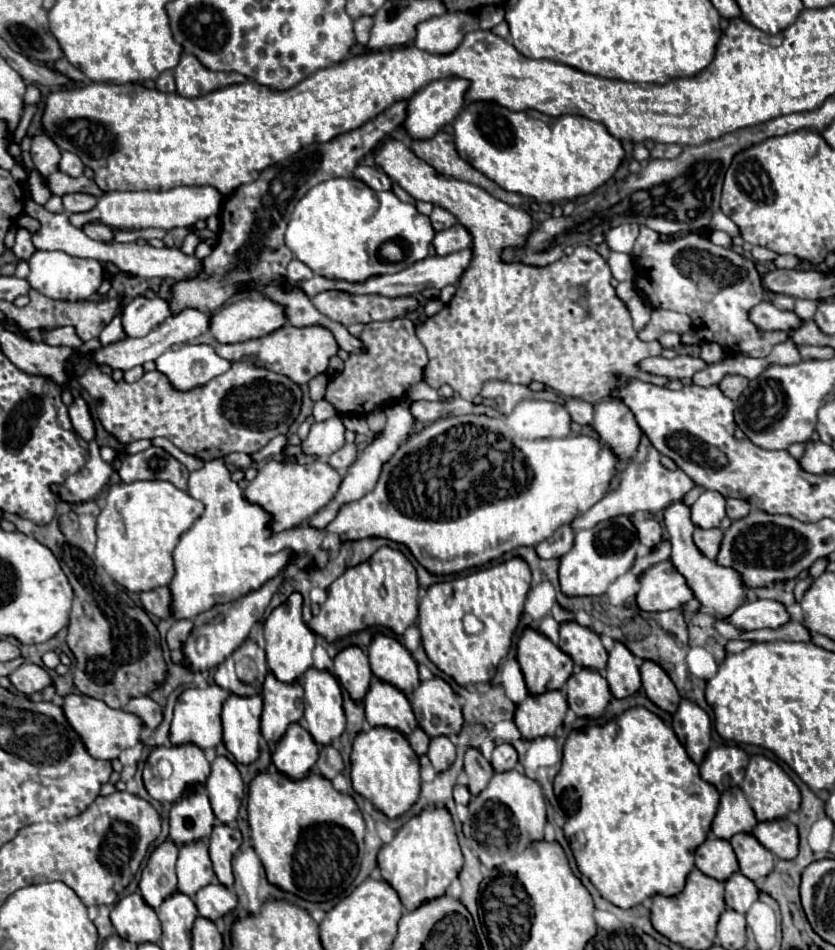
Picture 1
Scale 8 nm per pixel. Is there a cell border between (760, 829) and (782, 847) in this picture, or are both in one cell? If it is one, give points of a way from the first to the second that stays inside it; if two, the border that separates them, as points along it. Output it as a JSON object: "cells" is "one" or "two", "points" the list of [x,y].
{"cells":"one","points":[[771,840]]}

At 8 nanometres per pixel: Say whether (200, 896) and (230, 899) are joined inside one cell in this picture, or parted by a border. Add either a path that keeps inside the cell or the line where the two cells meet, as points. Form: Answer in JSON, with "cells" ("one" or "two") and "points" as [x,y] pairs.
{"cells":"one","points":[[202,897]]}

